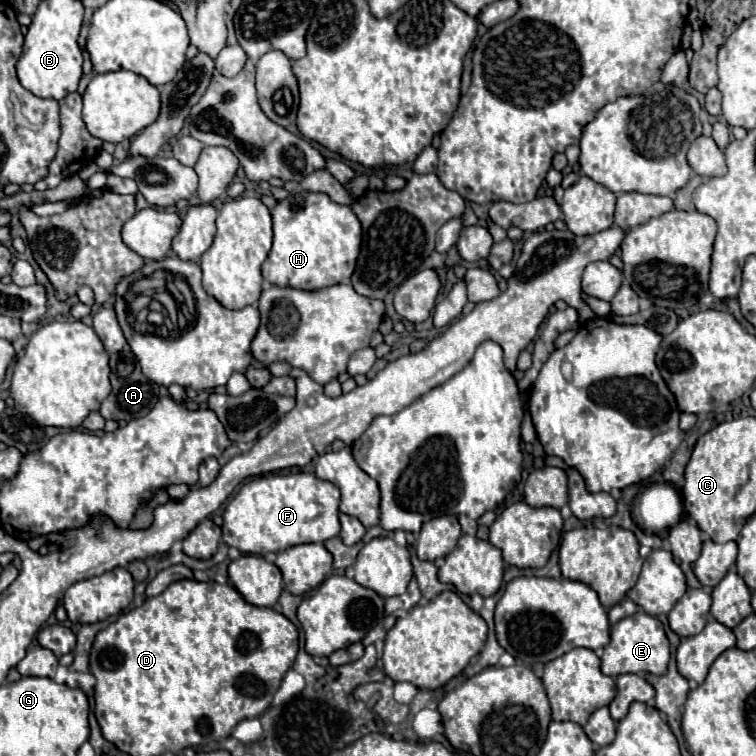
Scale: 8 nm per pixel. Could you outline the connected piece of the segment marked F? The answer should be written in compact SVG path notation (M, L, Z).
M308 472L294 474L266 474L242 484L238 494L224 510L222 540L244 554L282 552L296 544L326 542L338 536L338 504L340 490L326 480Z

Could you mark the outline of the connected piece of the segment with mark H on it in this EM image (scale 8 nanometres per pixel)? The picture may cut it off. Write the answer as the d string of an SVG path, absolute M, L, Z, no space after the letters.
M302 190L278 200L272 212L274 242L262 264L262 276L276 286L320 290L346 282L354 268L362 242L362 226L350 206L336 204L328 194Z

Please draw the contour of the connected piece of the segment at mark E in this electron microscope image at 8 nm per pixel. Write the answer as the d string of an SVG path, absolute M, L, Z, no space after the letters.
M640 610L614 624L610 634L610 644L604 648L602 654L602 672L606 676L620 676L628 672L664 674L668 670L668 662L670 662L670 642L666 638L662 622Z

